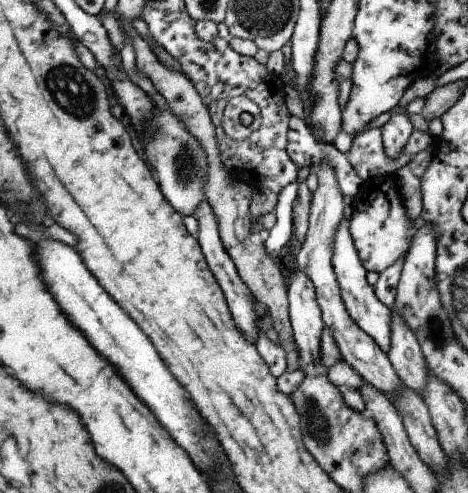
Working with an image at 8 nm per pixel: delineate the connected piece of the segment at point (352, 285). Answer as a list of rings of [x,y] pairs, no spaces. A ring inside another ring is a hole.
[[[342,218],[342,222],[340,222],[340,226],[338,226],[336,234],[334,234],[332,254],[334,257],[331,259],[331,264],[339,284],[342,302],[346,306],[348,314],[358,324],[358,327],[364,330],[380,346],[380,349],[388,355],[388,350],[390,350],[390,318],[392,318],[392,314],[390,314],[388,307],[378,301],[373,287],[366,281],[368,271],[364,269],[356,253],[356,248],[350,235],[350,219],[348,218]]]

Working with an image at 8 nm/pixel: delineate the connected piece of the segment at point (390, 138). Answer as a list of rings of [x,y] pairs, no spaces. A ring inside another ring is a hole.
[[[397,109],[390,115],[390,120],[380,128],[384,152],[390,159],[399,158],[402,155],[402,148],[414,132],[414,126],[408,118],[408,113]]]

